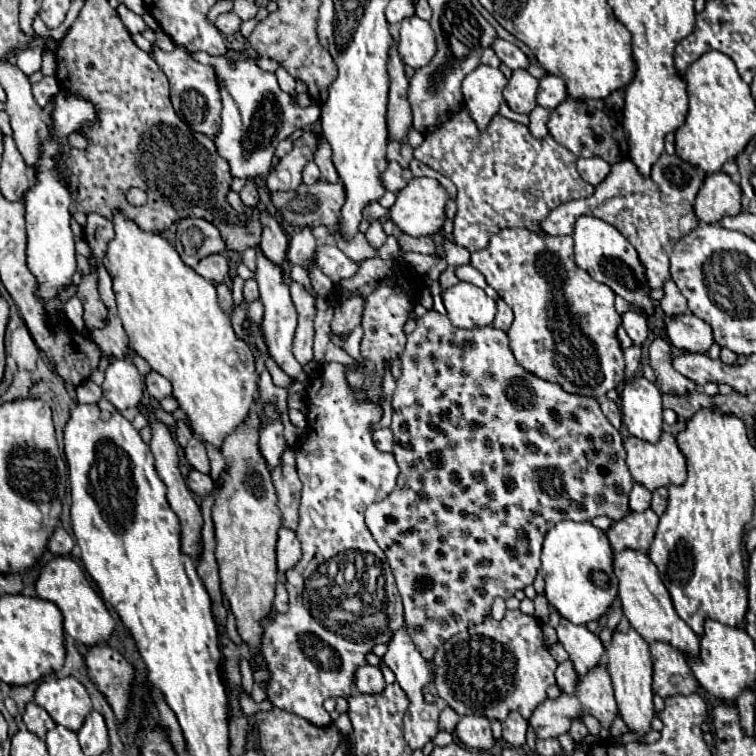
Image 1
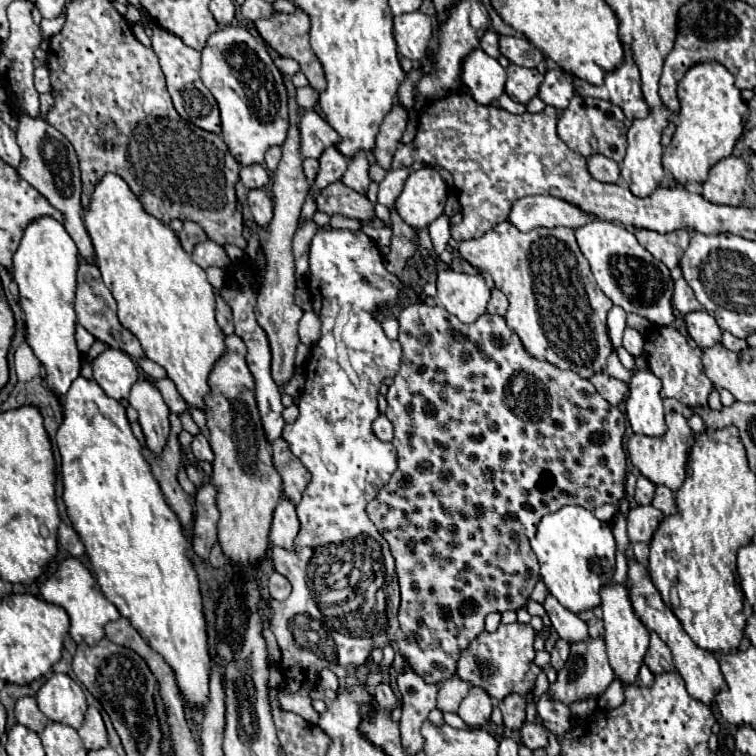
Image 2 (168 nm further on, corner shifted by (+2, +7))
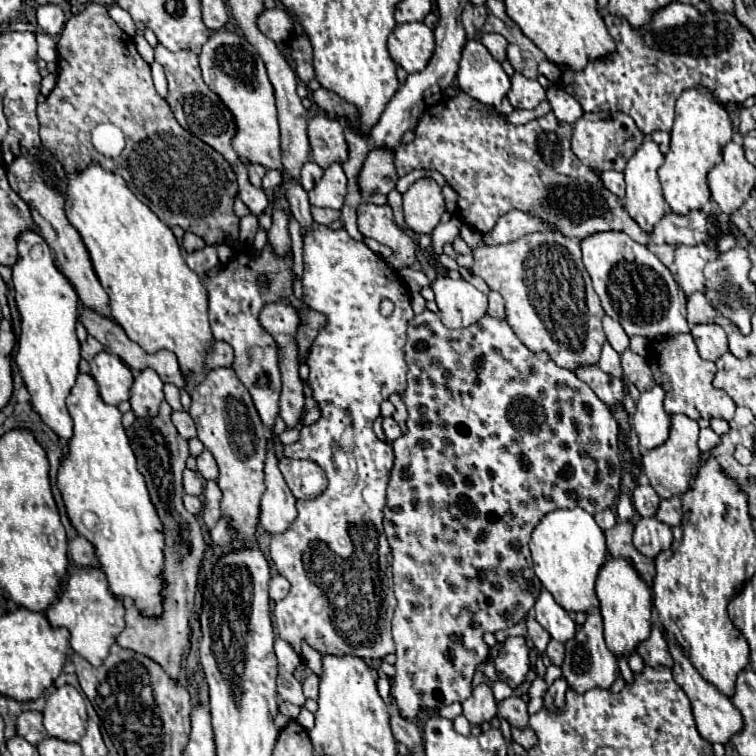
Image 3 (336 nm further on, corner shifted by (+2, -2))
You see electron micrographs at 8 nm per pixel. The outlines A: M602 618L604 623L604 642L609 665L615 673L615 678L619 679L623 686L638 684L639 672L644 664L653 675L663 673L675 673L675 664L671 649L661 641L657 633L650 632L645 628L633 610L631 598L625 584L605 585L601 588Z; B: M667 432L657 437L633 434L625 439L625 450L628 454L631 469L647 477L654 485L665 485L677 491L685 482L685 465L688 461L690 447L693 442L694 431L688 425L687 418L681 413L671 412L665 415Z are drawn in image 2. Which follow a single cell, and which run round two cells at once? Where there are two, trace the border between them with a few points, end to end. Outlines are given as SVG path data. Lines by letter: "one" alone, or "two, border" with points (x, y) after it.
A: two, border (650, 632), (648, 648), (644, 654), (644, 663)
B: one

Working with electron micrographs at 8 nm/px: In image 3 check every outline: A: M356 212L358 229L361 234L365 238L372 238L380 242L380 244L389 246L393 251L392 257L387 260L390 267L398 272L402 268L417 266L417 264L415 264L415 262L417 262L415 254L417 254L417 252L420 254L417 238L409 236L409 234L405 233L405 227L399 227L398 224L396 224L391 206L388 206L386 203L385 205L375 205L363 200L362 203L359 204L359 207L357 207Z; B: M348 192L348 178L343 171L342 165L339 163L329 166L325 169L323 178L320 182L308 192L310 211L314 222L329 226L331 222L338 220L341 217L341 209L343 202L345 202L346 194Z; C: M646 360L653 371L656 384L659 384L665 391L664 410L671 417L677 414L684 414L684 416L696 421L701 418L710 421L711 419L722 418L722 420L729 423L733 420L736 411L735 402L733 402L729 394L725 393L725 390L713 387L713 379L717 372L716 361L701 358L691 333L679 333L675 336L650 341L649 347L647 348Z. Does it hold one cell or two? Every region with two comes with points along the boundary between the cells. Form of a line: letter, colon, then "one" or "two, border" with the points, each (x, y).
A: one
B: two, border (310, 205), (331, 207), (339, 211)
C: one

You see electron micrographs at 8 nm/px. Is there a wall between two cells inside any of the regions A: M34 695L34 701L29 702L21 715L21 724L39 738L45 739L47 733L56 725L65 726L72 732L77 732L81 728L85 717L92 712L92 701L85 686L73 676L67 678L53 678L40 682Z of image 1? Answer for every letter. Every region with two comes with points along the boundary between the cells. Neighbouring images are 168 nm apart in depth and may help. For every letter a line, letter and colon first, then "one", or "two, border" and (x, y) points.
A: two, border (33, 701), (46, 712), (56, 724)

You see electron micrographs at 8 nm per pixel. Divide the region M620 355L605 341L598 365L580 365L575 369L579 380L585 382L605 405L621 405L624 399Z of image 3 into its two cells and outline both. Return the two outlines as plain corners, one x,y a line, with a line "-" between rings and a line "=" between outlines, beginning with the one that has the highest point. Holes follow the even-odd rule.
605,341
601,356
598,362
599,368
615,378
623,378
621,369
620,355
611,347
609,341
=
598,365
577,366
575,374
579,380
585,382
586,386
593,390
605,405
614,406
623,403
623,378
615,378
615,376
603,372

